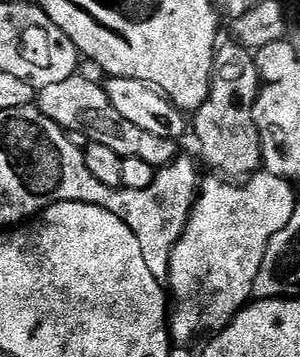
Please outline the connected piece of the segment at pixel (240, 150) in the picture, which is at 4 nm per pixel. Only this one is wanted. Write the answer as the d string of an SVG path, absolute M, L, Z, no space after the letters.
M243 46L234 48L226 63L216 64L215 74L209 84L209 96L192 116L191 127L197 130L197 143L201 146L206 165L214 167L217 170L214 172L237 181L260 172L263 167L260 133L252 117L263 80L254 56Z

